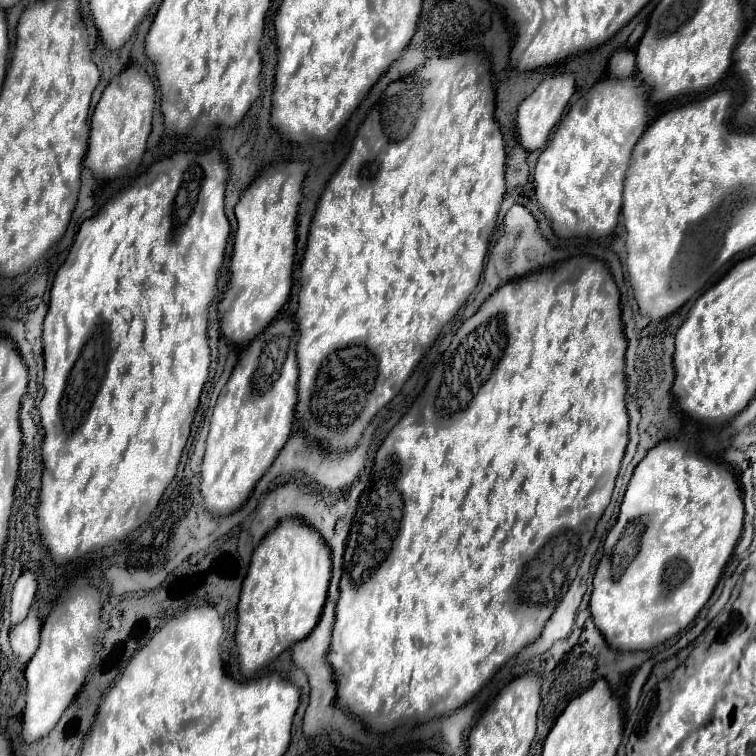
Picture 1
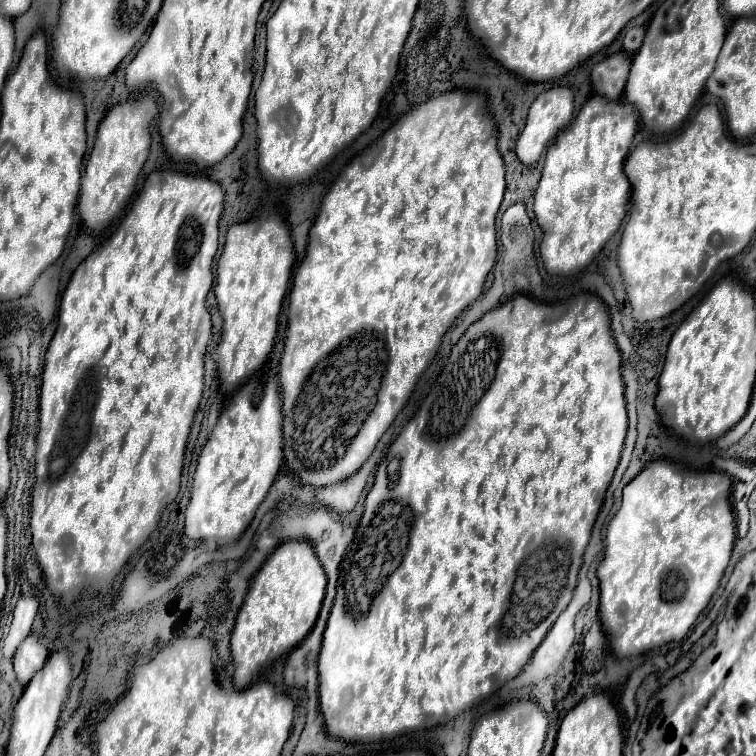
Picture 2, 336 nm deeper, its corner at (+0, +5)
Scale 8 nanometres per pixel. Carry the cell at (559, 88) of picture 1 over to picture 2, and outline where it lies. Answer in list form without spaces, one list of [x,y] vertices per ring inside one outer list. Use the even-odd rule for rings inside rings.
[[[551,87],[549,91],[541,93],[529,107],[527,123],[523,133],[517,139],[517,157],[525,165],[535,165],[541,153],[551,145],[551,141],[571,123],[573,117],[573,91],[569,87]]]

